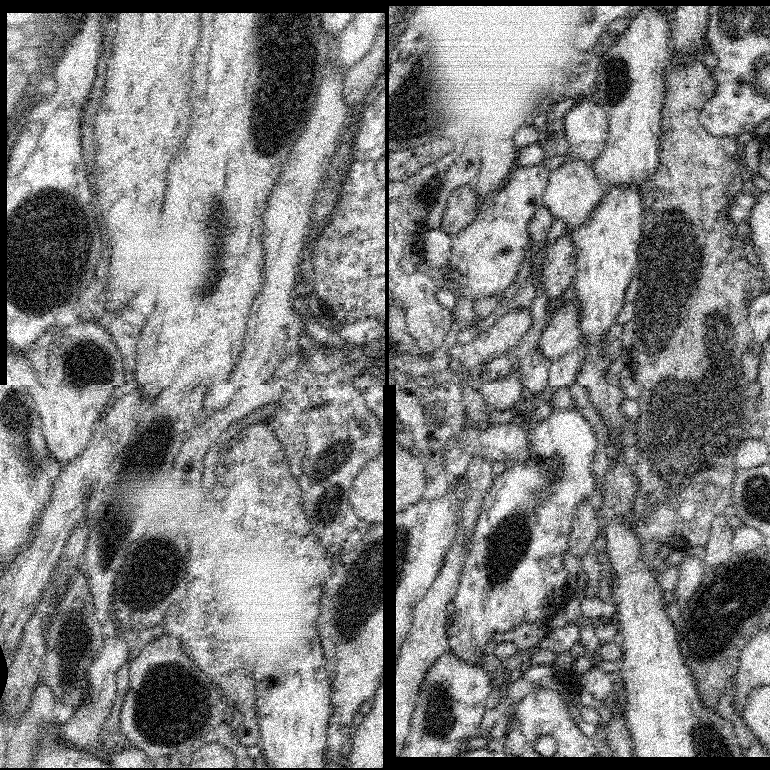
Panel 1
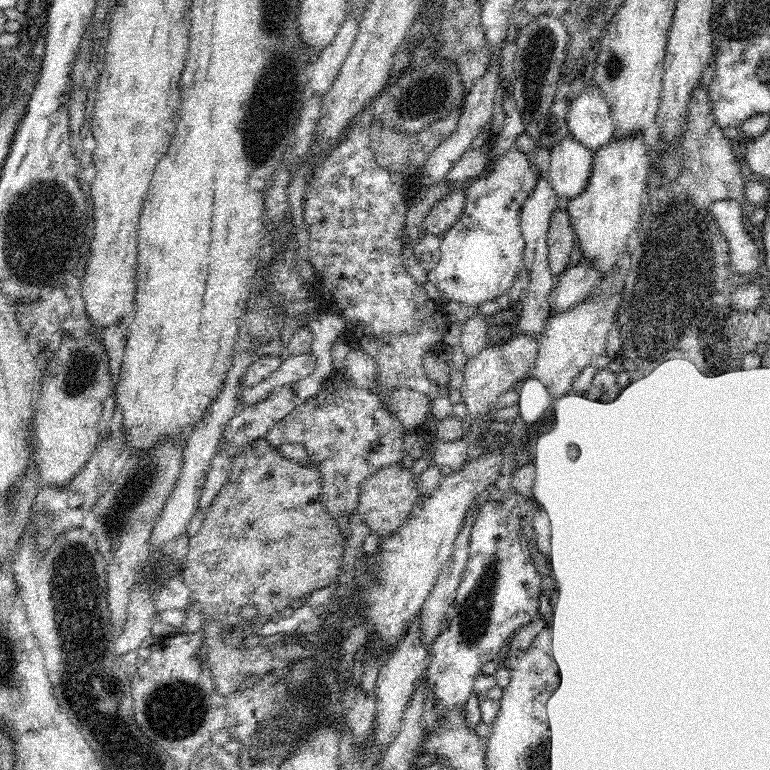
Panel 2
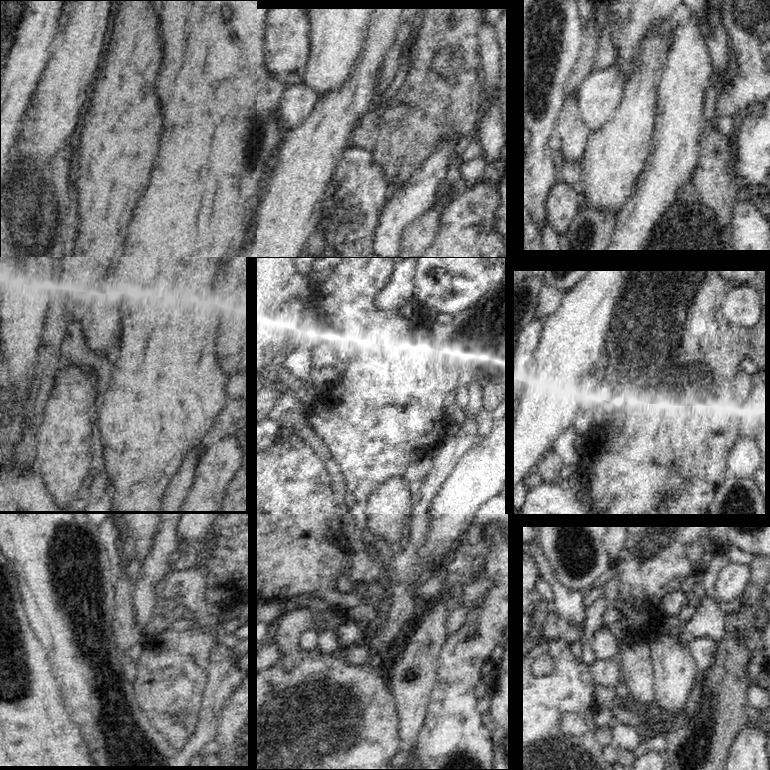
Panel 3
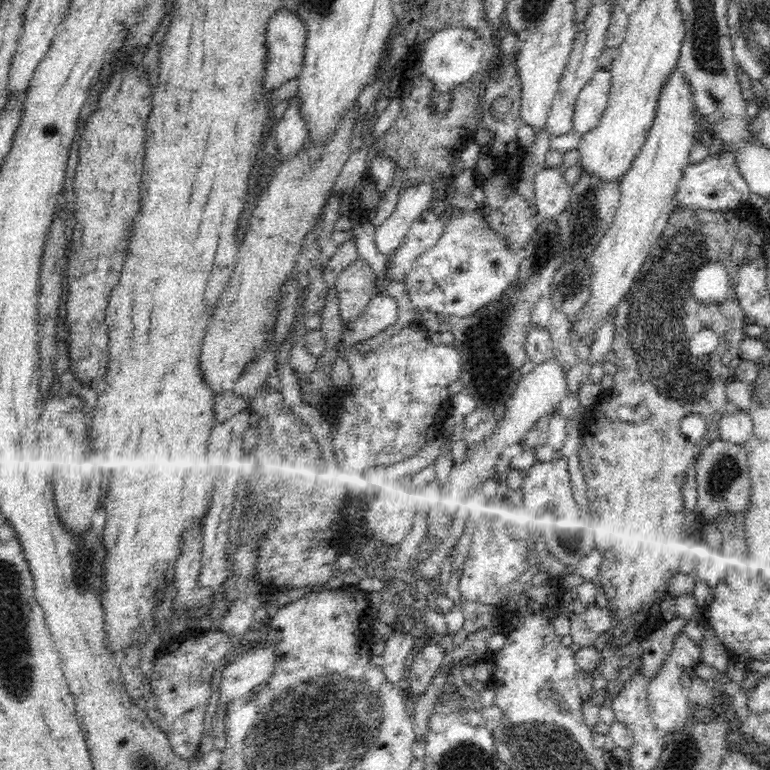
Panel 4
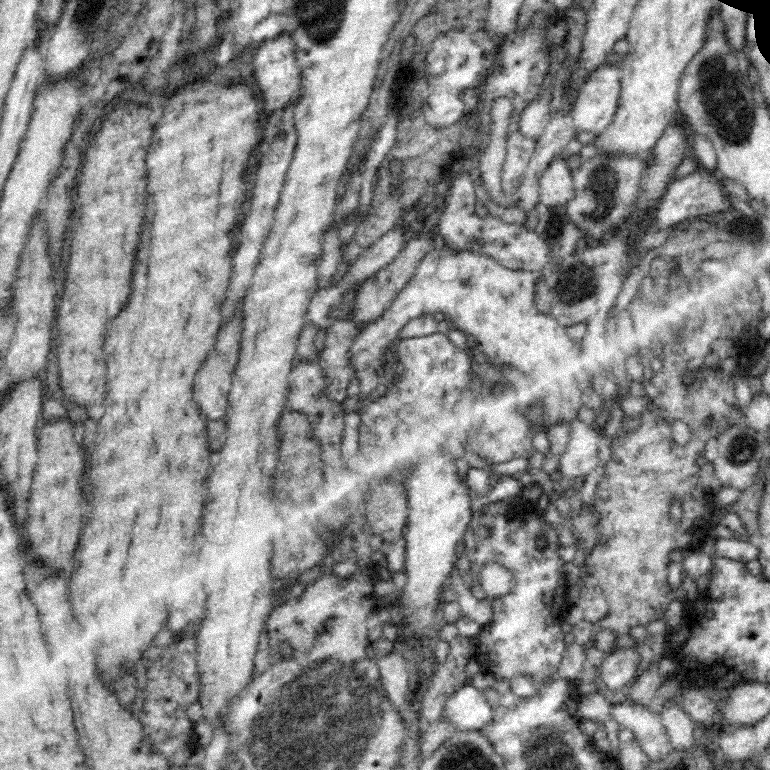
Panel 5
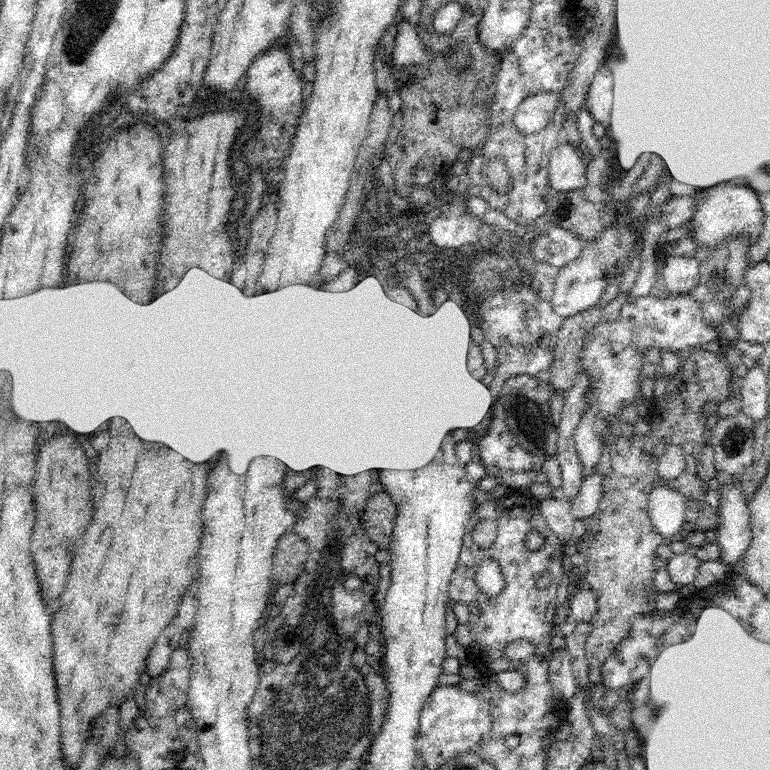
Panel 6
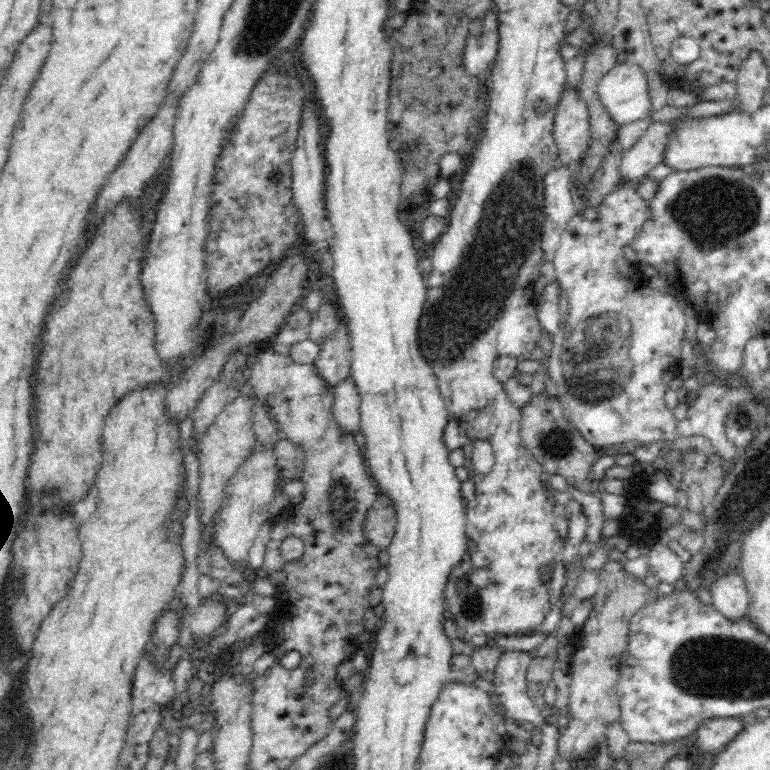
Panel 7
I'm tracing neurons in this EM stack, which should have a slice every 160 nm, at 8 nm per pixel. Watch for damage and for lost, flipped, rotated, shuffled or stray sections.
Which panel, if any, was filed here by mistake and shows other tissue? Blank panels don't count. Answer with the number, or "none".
none

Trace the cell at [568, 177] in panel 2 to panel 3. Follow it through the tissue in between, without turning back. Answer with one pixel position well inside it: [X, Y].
[574, 133]

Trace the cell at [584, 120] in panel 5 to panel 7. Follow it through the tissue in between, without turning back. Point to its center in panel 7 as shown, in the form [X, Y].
[625, 91]

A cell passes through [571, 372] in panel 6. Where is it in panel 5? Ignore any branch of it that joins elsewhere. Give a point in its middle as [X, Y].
[564, 397]

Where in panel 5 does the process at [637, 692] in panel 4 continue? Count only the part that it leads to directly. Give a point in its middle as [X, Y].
[652, 733]

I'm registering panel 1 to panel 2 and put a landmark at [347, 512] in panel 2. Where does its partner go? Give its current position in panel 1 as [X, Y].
[345, 509]

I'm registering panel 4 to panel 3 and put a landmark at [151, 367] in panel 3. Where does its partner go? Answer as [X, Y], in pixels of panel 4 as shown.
[145, 368]

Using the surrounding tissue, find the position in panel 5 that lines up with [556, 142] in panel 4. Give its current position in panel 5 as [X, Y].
[558, 147]

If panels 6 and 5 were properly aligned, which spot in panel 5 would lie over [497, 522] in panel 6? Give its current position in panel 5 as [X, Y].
[504, 518]

